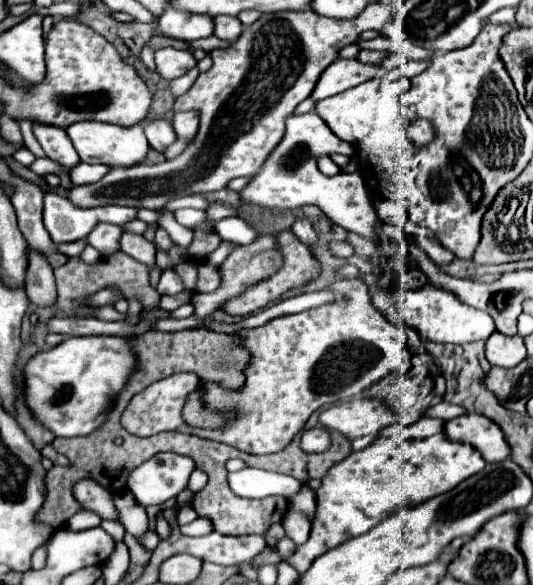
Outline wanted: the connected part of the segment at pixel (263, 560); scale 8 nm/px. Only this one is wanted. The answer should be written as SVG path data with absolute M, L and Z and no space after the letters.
M266 546L254 559L256 568L267 564L277 564L280 562L280 554L276 546Z

